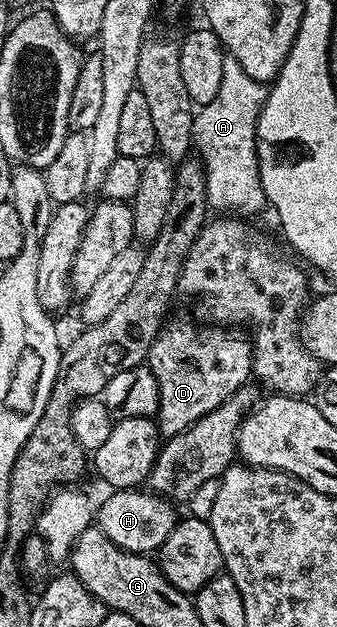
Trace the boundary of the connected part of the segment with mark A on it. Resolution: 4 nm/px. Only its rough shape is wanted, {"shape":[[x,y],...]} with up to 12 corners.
{"shape":[[227,54],[195,115],[214,211],[266,207],[256,124],[268,87]]}

